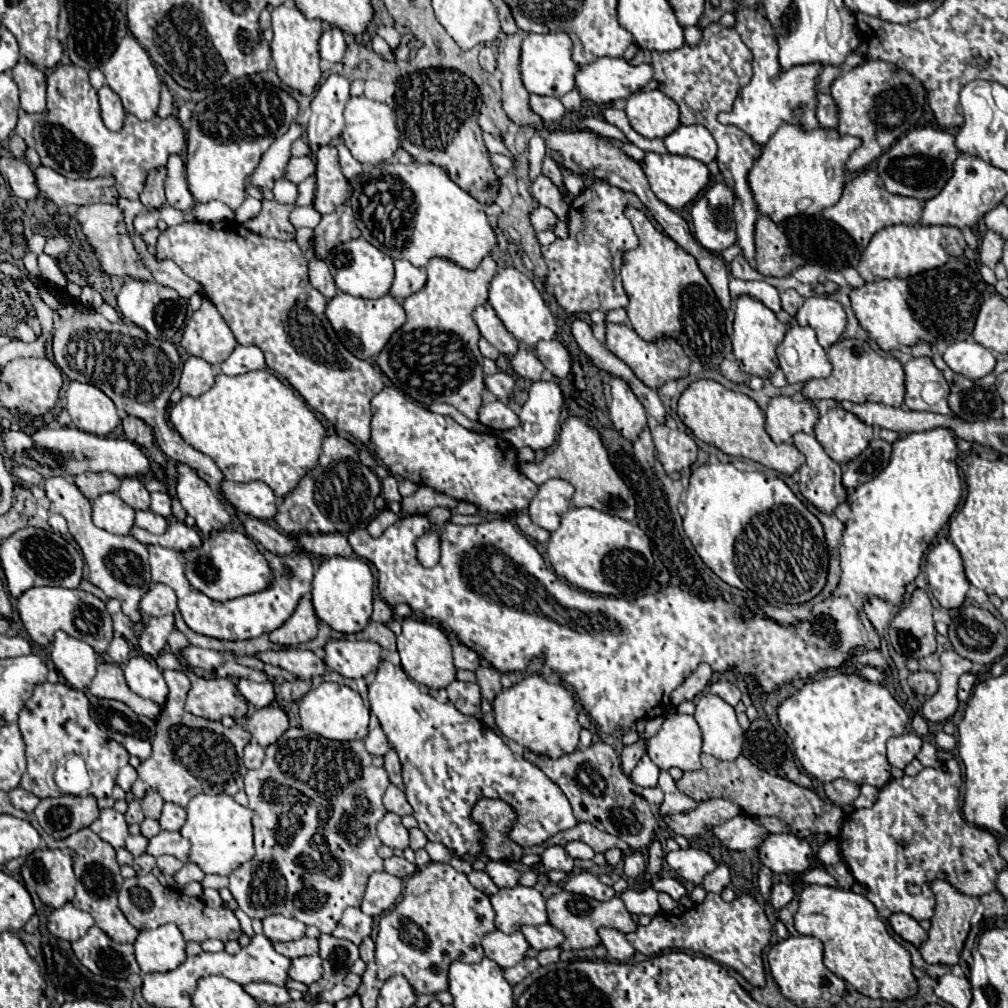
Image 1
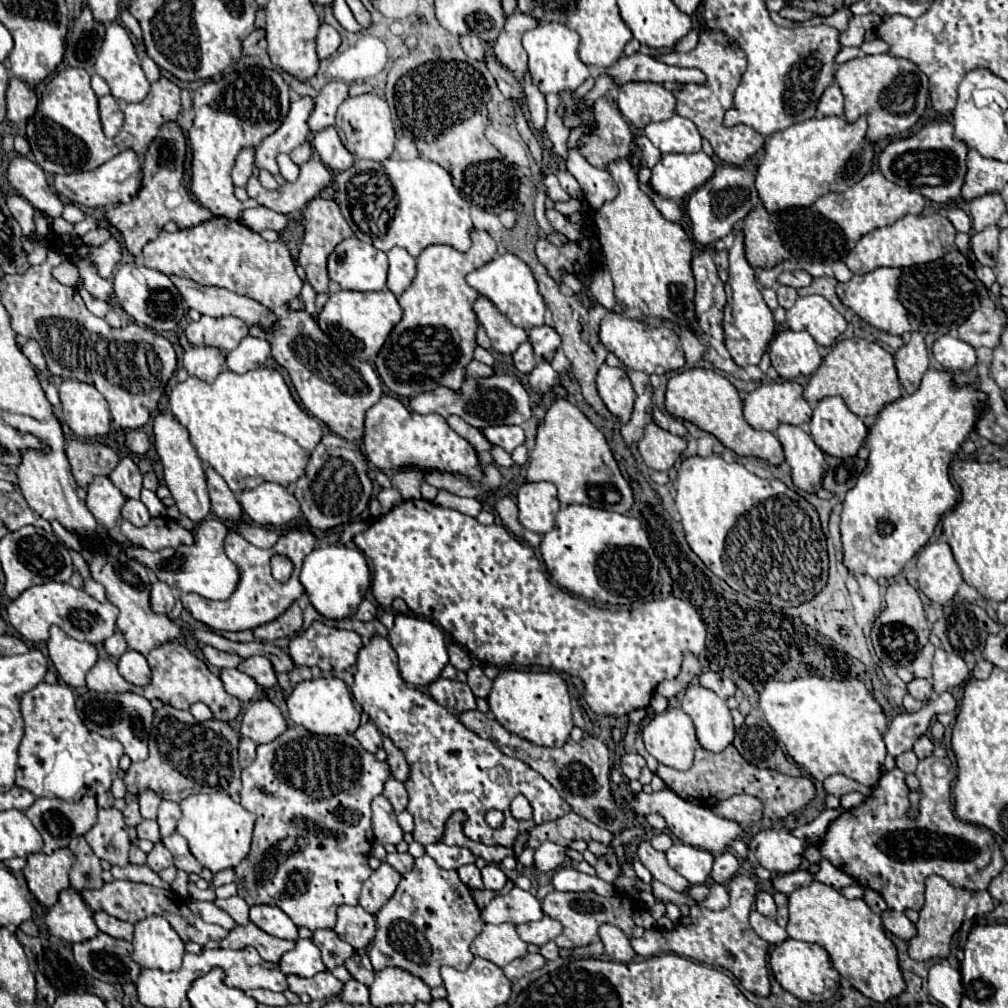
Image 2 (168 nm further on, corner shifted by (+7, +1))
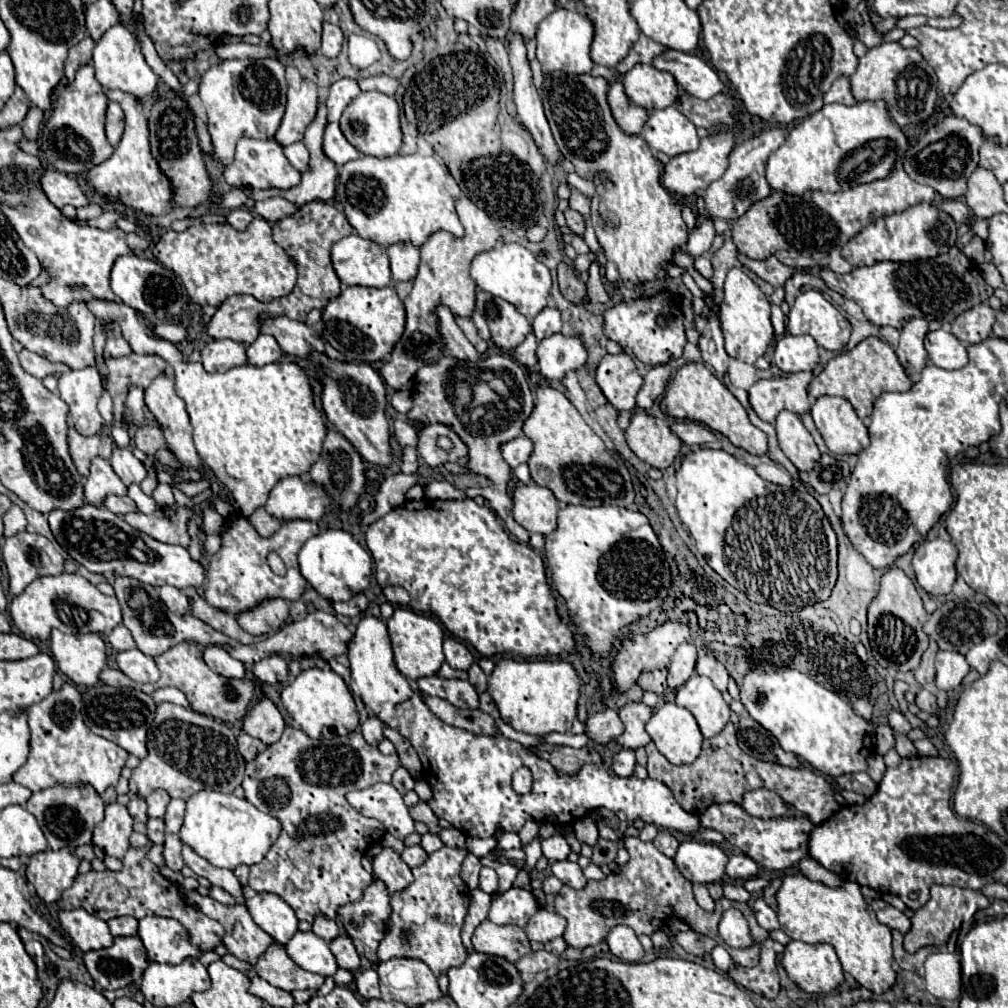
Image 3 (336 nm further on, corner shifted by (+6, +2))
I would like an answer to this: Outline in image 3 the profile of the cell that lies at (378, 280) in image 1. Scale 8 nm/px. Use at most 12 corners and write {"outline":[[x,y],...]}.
{"outline":[[358,234],[332,246],[344,286],[390,286],[386,248]]}

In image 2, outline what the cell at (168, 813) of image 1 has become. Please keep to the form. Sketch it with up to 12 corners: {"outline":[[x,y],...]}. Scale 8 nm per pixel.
{"outline":[[161,801],[161,835],[171,835],[181,817],[179,805]]}

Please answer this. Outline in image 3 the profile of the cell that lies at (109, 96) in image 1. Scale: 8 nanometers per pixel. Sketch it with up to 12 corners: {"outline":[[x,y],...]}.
{"outline":[[116,102],[108,104],[106,136],[116,146],[124,132],[124,112]]}

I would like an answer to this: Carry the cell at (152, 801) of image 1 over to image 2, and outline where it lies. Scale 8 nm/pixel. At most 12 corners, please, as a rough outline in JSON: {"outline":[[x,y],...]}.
{"outline":[[153,791],[139,795],[143,819],[157,819],[161,797]]}

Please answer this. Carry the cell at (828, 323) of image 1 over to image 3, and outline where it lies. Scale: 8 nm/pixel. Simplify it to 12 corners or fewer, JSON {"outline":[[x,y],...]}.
{"outline":[[818,290],[790,308],[790,334],[842,350],[850,322]]}

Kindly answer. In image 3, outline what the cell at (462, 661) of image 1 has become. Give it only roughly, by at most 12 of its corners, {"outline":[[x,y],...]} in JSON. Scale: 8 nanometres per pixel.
{"outline":[[444,640],[446,662],[468,670],[474,662],[470,650],[460,640]]}

